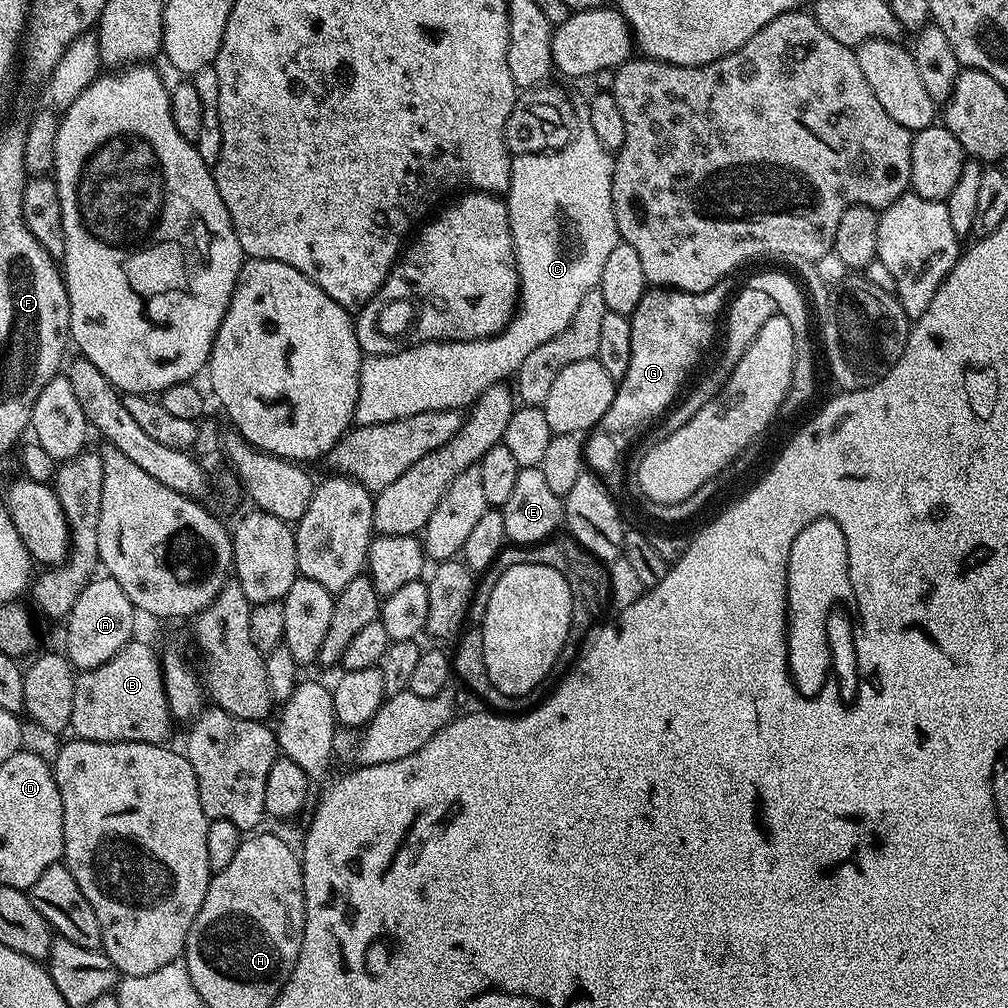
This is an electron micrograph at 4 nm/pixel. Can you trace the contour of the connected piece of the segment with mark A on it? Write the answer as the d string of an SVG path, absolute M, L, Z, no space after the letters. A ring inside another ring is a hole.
M107 574L97 575L89 580L88 585L78 594L64 628L63 655L68 657L73 669L89 672L114 658L122 646L126 646L137 635L136 607L126 598L126 593L114 578Z

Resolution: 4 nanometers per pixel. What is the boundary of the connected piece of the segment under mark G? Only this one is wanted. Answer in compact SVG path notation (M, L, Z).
M727 279L719 280L705 292L683 292L677 288L652 286L632 311L630 370L626 370L628 380L622 378L618 381L614 394L616 404L610 402L610 410L602 414L584 440L585 465L608 487L609 492L619 493L624 484L627 448L635 440L637 443L664 416L660 408L668 412L677 403L676 395L688 371L697 367L692 356L697 356L696 344L700 344L700 336L708 336L708 332L717 335L718 326L712 322L712 312L725 311L730 300L728 283Z

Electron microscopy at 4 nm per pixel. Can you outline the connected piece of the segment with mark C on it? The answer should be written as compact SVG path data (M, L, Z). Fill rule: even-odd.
M587 126L581 127L564 148L512 156L506 203L520 279L520 295L512 321L497 336L483 340L430 340L401 347L389 356L365 355L360 362L360 389L354 417L357 425L394 422L426 410L467 409L475 405L487 388L515 377L518 366L537 346L558 338L570 326L570 318L574 318L583 296L598 287L610 250L622 243L612 205L613 163L613 153L602 146L594 130Z

